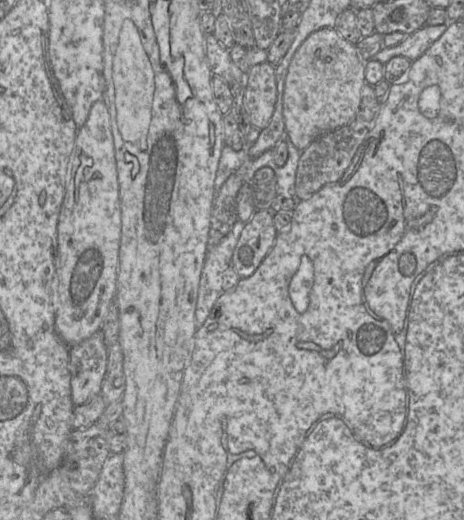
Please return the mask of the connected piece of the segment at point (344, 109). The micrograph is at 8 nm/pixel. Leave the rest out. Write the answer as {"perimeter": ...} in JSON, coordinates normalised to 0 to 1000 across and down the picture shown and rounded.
{"perimeter":[[[694,54],[670,63],[638,96],[619,138],[610,181],[614,256],[644,288],[659,287],[679,267],[754,237],[778,198],[778,177],[789,162],[787,121],[767,87],[737,73],[722,54]]]}

